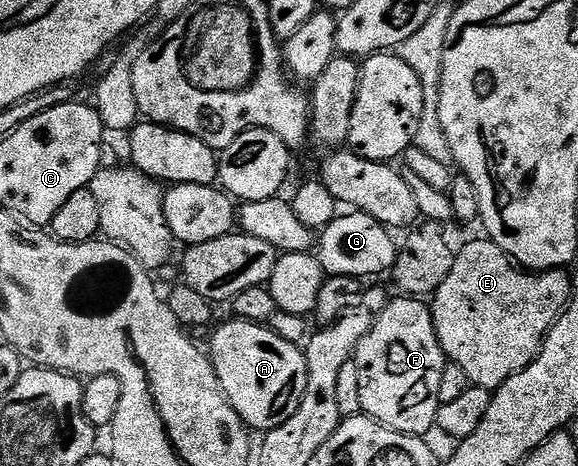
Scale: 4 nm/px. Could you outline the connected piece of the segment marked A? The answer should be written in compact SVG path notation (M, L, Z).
M231 318L231 323L222 323L215 326L214 340L208 346L210 362L213 363L218 380L226 399L234 406L236 413L242 418L247 428L258 433L265 433L284 425L296 409L300 409L300 401L304 397L304 389L308 381L308 369L306 368L306 356L303 348L296 343L284 341L269 326L260 323L246 323L240 318Z

